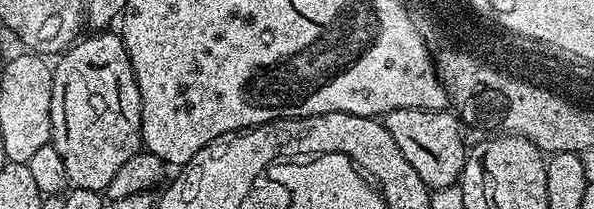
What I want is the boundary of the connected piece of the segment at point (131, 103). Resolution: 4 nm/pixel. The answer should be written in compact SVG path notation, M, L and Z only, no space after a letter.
M114 31L89 35L70 46L51 68L50 140L75 188L103 192L122 164L141 152L142 104L121 36Z

